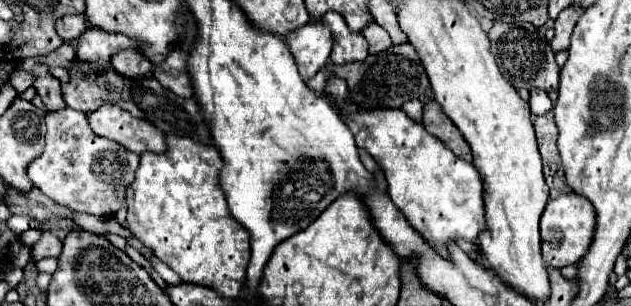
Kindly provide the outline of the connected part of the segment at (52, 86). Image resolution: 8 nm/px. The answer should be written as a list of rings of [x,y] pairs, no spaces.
[[[35,66],[31,70],[33,74],[33,88],[37,90],[37,94],[41,96],[45,110],[61,110],[67,108],[63,96],[61,96],[61,84],[57,78],[53,78],[47,70],[47,66]]]

